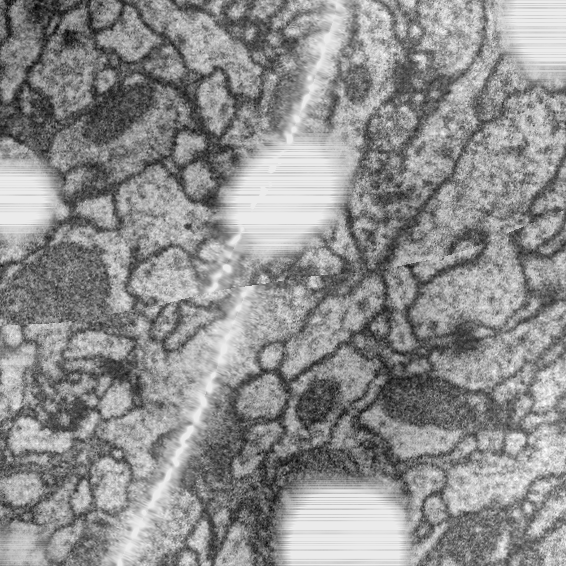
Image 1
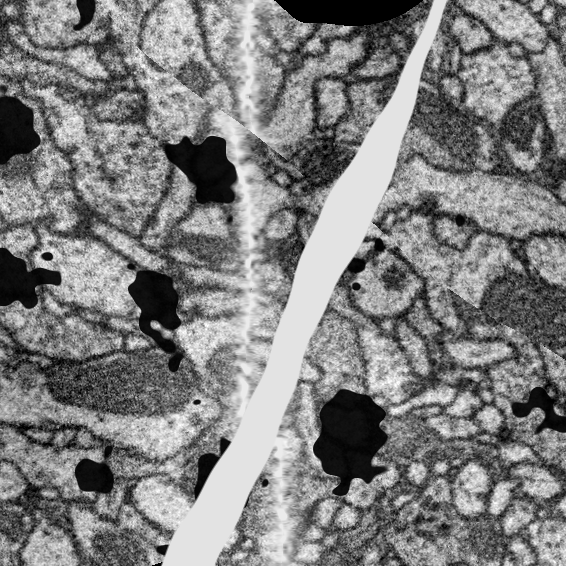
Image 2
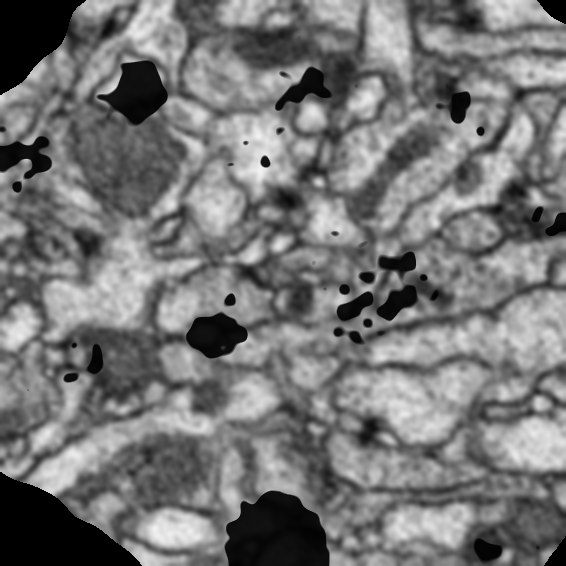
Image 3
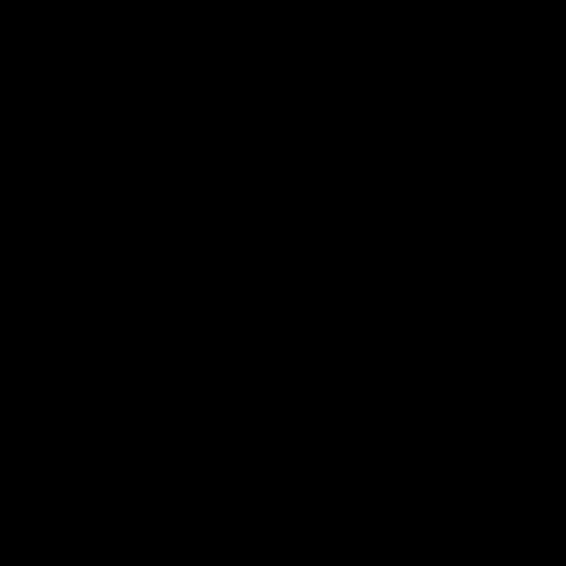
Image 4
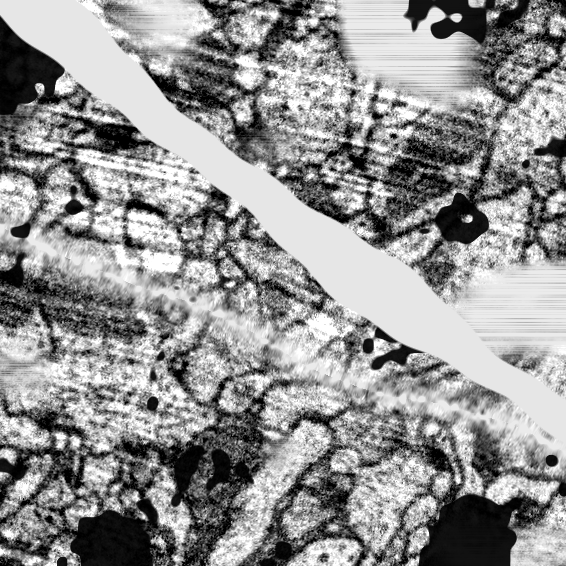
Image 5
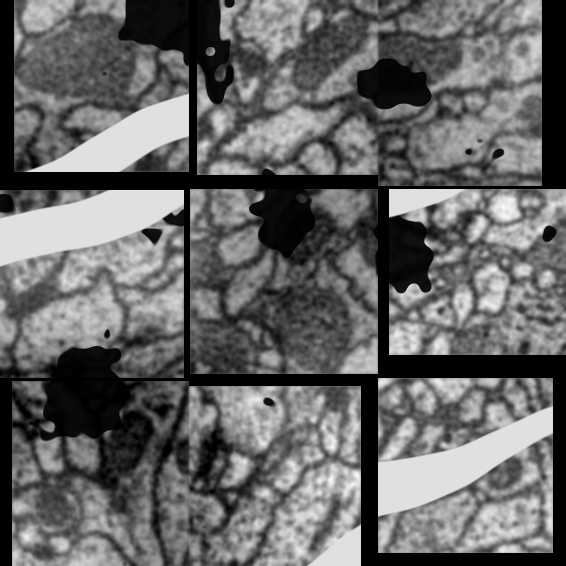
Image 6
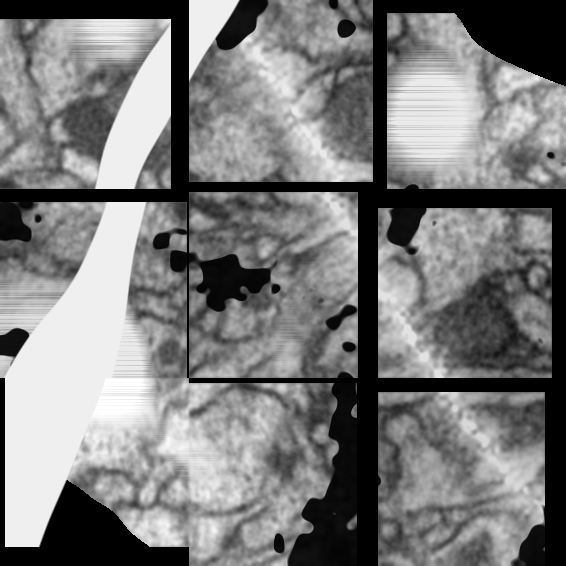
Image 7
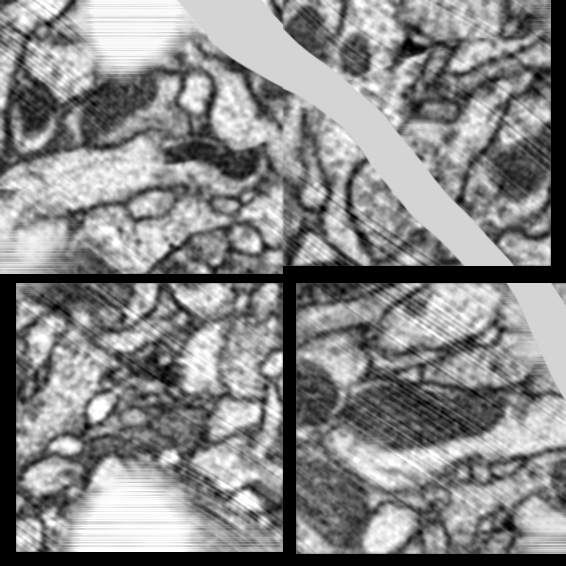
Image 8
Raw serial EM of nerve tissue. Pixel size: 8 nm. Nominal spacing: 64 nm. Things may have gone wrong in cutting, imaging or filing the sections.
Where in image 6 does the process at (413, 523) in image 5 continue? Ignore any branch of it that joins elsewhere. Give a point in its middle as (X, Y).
(395, 170)

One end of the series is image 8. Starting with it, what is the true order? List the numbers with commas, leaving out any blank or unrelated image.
8, 2, 6, 1, 3, 7, 5

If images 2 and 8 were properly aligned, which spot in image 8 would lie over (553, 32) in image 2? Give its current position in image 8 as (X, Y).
(2, 10)

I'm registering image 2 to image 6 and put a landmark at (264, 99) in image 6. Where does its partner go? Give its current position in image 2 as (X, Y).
(508, 164)

